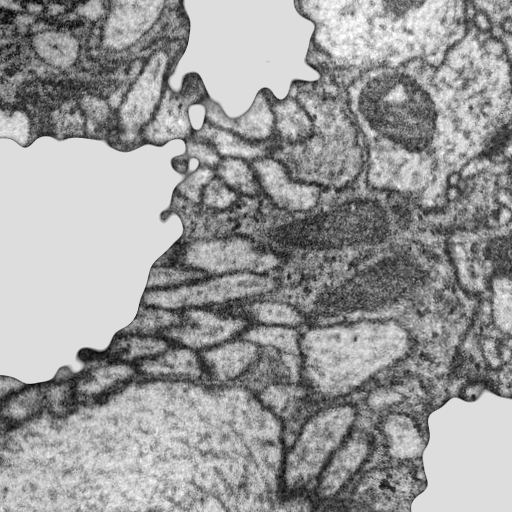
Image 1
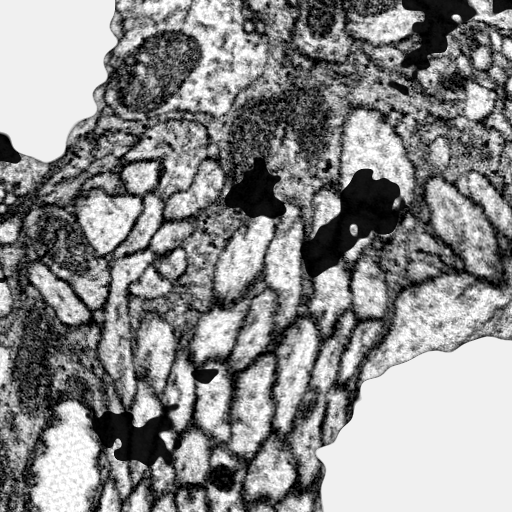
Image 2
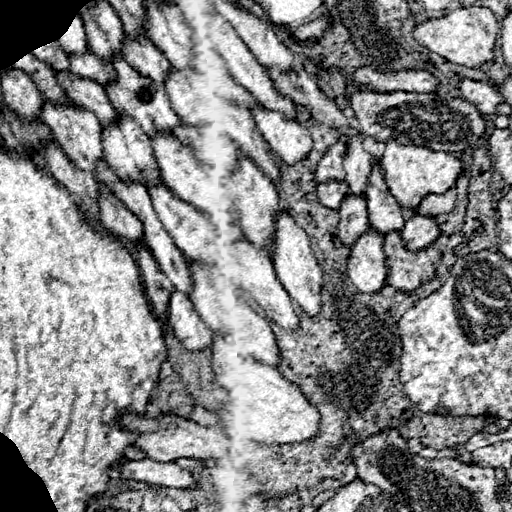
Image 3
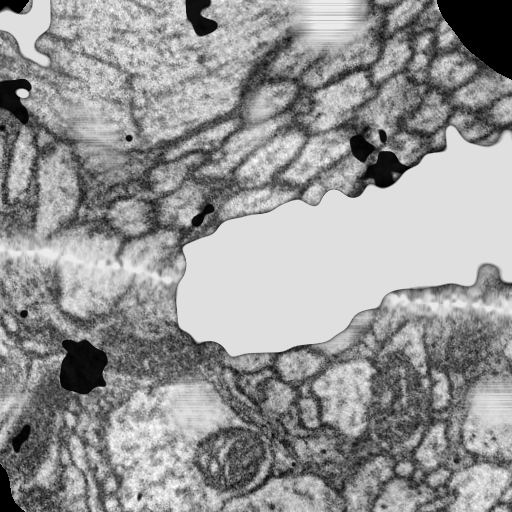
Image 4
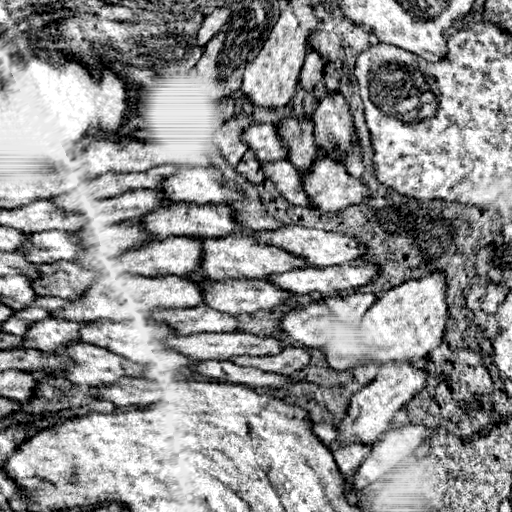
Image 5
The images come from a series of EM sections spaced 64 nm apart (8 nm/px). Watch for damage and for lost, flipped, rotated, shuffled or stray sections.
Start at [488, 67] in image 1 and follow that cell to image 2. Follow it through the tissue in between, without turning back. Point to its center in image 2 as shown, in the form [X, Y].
[183, 12]

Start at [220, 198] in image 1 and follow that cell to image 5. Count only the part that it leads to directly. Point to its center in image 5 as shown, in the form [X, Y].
[250, 167]

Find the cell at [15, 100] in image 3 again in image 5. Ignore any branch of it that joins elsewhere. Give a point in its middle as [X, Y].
[12, 385]

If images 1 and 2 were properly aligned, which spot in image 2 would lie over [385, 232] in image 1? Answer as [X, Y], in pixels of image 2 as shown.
[268, 115]

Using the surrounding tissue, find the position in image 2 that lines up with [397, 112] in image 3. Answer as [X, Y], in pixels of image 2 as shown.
[71, 264]

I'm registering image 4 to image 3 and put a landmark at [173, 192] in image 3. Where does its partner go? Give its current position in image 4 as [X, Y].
[312, 138]

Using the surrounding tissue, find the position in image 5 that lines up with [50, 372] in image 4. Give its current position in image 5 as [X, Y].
[486, 273]

